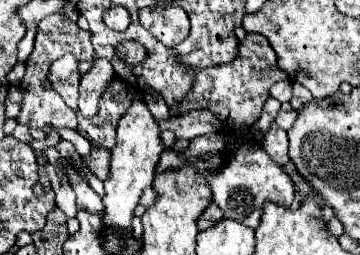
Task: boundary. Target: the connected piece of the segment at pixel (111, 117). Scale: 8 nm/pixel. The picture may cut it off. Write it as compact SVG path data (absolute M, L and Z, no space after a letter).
M114 79L102 93L98 113L92 119L86 119L78 113L78 133L102 149L112 149L116 143L116 125L128 111L130 103L132 93L128 85L120 79Z

